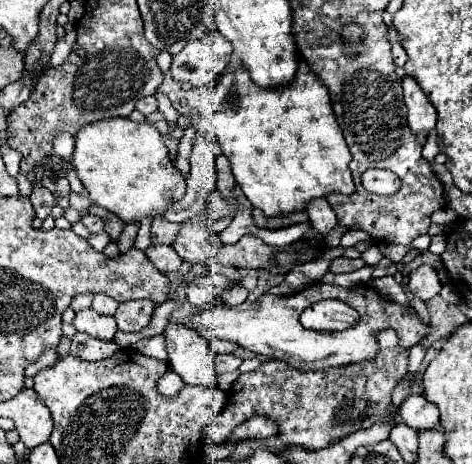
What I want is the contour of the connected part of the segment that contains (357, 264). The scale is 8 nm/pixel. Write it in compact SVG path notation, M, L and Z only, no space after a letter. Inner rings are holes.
M339 257L331 261L331 271L333 273L351 273L357 271L361 267L365 267L367 263L363 259L347 259L347 257Z

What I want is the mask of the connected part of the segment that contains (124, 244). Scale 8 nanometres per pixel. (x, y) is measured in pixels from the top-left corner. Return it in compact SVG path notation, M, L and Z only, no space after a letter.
M133 221L133 223L125 223L125 227L123 227L123 231L121 231L119 239L117 239L117 245L119 245L119 251L121 251L121 253L125 253L127 249L133 247L137 229L139 229L139 223L137 223L137 221Z

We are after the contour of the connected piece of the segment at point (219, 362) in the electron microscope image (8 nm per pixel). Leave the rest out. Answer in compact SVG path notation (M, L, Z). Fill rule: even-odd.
M215 355L215 365L217 365L219 373L235 371L241 363L243 363L243 359L237 355Z

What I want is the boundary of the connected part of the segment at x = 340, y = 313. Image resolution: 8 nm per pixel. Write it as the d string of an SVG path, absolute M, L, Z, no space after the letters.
M327 299L319 301L301 315L303 327L317 329L317 331L343 331L347 327L353 327L359 321L359 313L351 309L343 301Z

